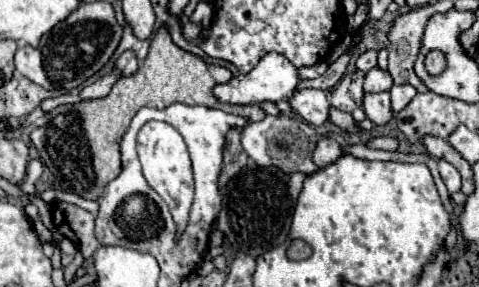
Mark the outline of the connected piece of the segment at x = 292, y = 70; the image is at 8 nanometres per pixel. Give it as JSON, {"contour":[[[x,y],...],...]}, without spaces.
{"contour":[[[268,53],[266,57],[262,57],[262,61],[258,61],[258,65],[250,73],[238,77],[238,85],[220,83],[214,87],[214,95],[224,103],[238,103],[238,105],[256,105],[262,101],[276,103],[280,99],[288,99],[296,89],[298,81],[300,81],[298,69],[290,61],[286,61],[286,57],[282,57],[280,53]]]}

